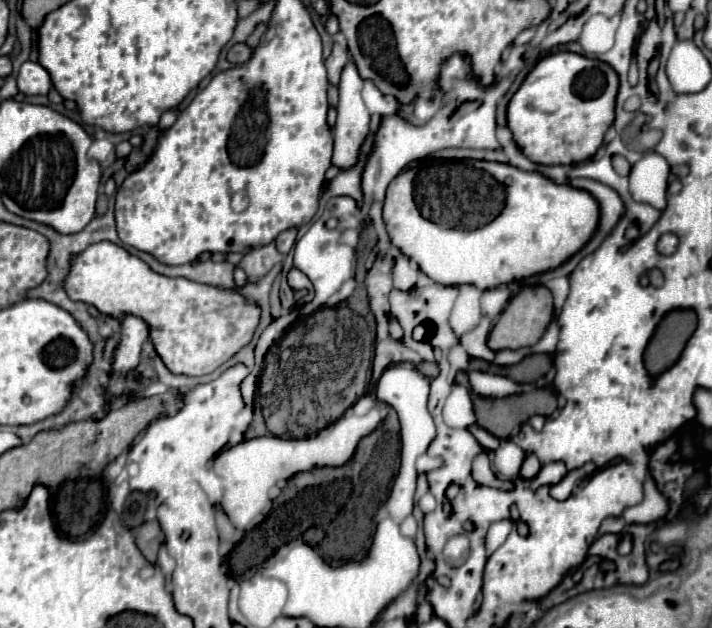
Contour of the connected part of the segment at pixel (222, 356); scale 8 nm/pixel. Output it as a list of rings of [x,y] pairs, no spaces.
[[[110,241],[88,245],[82,253],[72,255],[70,273],[64,279],[64,289],[70,299],[90,303],[100,313],[106,313],[110,317],[122,319],[128,313],[142,317],[150,325],[150,337],[154,341],[158,355],[162,357],[162,361],[168,365],[172,373],[186,373],[186,375],[212,373],[224,361],[228,361],[240,347],[250,343],[254,329],[258,327],[258,321],[260,321],[260,307],[246,303],[242,295],[234,291],[224,291],[210,285],[194,283],[182,277],[172,279],[172,277],[158,275],[142,259],[130,255],[124,247]]]

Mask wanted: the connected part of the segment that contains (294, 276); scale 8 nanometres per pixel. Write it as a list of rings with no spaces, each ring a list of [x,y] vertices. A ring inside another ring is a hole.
[[[290,269],[290,273],[288,273],[288,285],[294,291],[298,291],[298,289],[310,289],[312,287],[310,279],[302,271],[298,271],[298,269]]]

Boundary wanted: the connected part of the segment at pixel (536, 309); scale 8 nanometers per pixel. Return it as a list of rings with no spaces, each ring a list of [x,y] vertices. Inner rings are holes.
[[[544,285],[522,289],[520,293],[516,293],[508,301],[506,309],[502,311],[500,321],[494,325],[494,329],[492,329],[490,337],[488,337],[490,349],[500,351],[500,349],[520,349],[520,347],[534,345],[542,337],[542,333],[546,331],[546,327],[548,327],[548,323],[552,319],[552,313],[554,313],[552,293]]]

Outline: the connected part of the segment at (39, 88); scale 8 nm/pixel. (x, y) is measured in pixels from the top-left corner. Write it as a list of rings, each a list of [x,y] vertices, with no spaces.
[[[26,61],[18,73],[18,89],[26,95],[46,95],[52,87],[50,73],[34,61]]]

